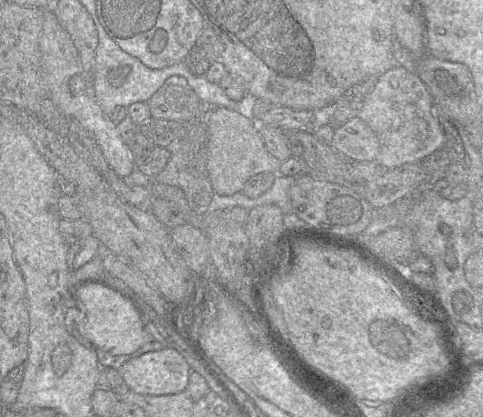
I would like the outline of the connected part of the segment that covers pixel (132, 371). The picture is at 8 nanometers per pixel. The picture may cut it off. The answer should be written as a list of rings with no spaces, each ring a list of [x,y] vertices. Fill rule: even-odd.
[[[166,345],[160,350],[144,353],[124,363],[119,373],[127,386],[142,395],[169,395],[185,390],[192,368],[182,353],[174,345]]]

